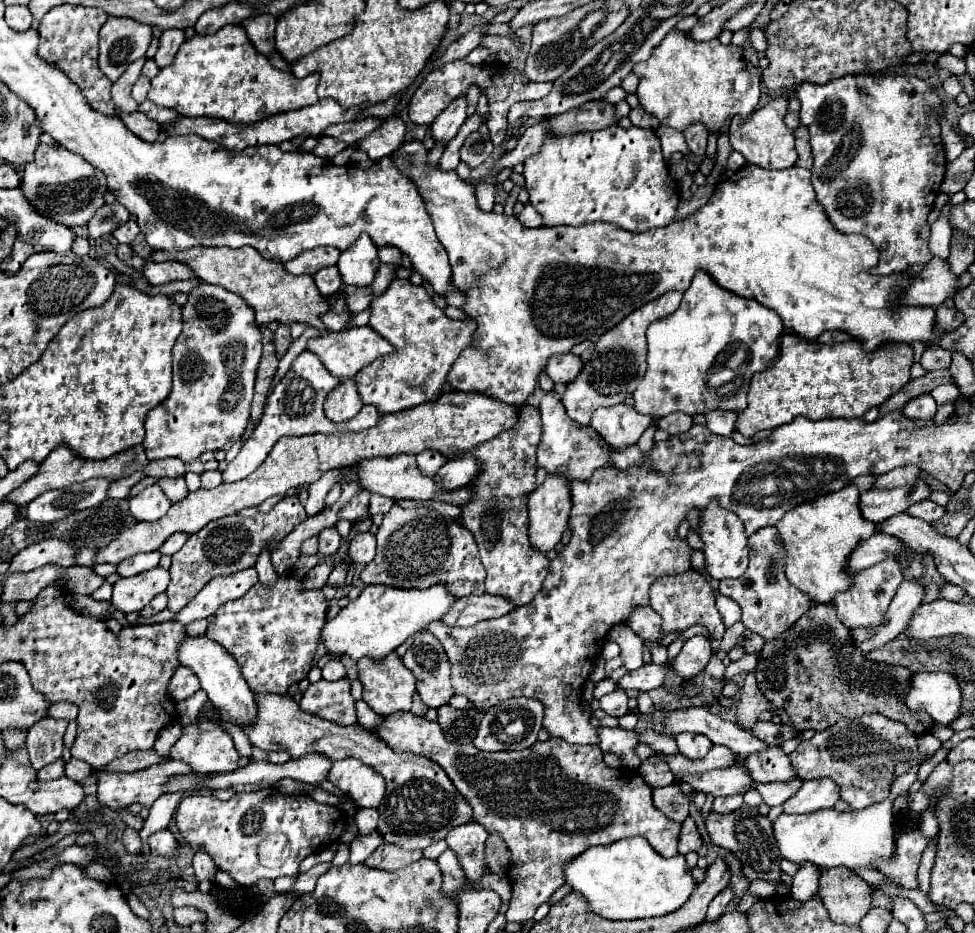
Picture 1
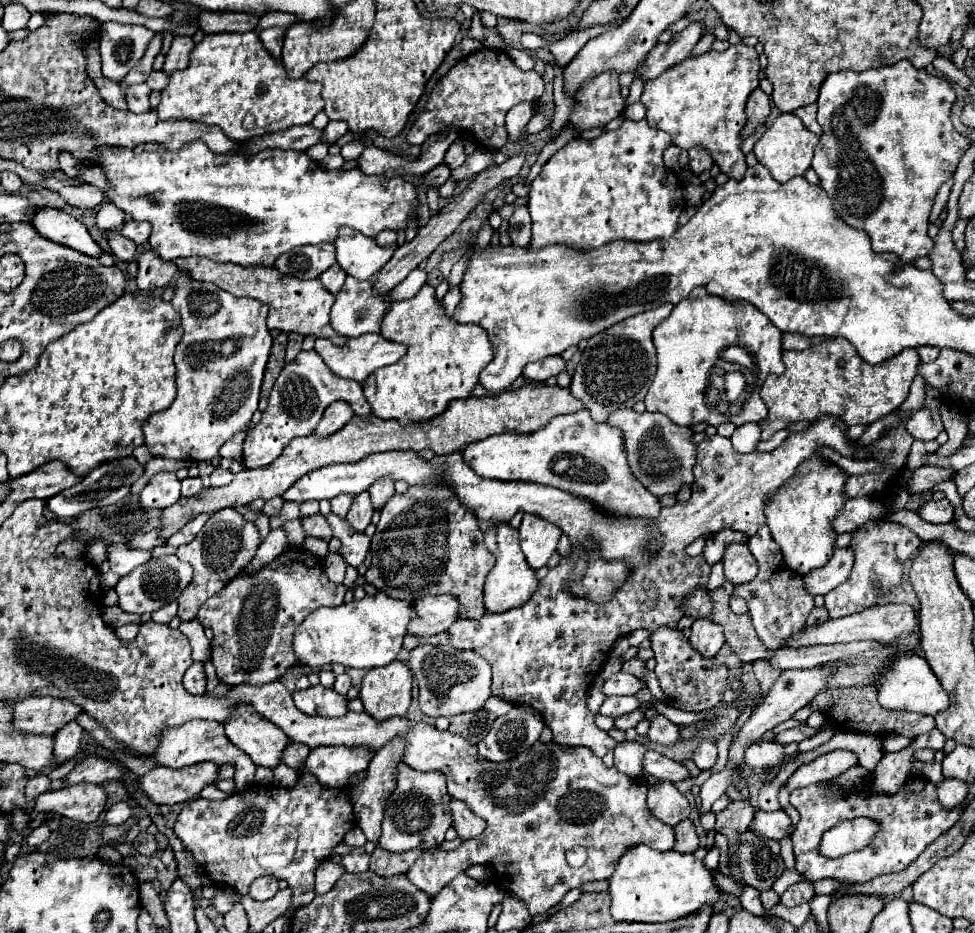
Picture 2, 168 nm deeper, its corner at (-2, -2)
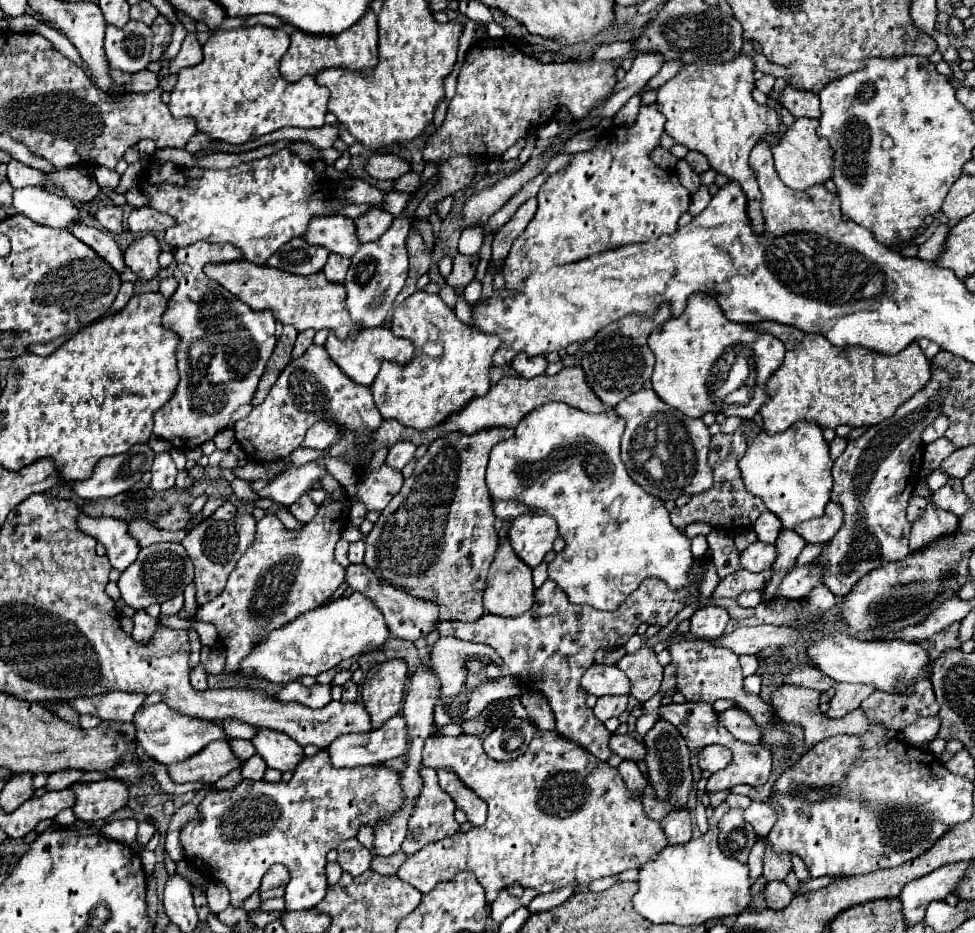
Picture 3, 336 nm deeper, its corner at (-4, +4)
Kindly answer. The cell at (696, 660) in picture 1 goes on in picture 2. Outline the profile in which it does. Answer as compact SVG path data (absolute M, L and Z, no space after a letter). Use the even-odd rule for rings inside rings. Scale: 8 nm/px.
M694 620L690 644L700 656L714 658L724 644L722 628L718 624L714 624L712 620Z

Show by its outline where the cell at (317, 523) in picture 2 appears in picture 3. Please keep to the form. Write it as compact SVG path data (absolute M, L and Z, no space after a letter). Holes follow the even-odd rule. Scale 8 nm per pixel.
M302 496L298 502L294 502L294 504L288 508L288 512L290 512L296 520L300 520L300 522L310 522L310 520L314 518L316 510L318 510L318 506L312 502L310 496Z

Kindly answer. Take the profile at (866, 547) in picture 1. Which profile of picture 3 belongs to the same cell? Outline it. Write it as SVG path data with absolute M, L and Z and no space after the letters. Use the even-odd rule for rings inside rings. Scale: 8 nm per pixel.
M800 566L800 568L792 568L790 574L786 574L780 580L780 586L776 590L776 594L782 594L782 598L802 598L810 592L810 588L822 584L820 578L820 566Z

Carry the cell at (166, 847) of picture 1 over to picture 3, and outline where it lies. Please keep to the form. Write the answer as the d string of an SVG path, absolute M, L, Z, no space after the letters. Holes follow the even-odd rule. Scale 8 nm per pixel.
M140 822L138 824L138 842L146 844L154 836L154 832L156 832L156 828L152 822Z

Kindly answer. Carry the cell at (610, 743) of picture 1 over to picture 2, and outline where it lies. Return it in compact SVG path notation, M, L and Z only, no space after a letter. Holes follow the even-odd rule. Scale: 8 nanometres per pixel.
M624 740L624 742L618 742L616 748L614 748L614 766L624 772L626 776L630 778L636 778L640 772L642 772L642 760L644 760L644 744L632 740Z

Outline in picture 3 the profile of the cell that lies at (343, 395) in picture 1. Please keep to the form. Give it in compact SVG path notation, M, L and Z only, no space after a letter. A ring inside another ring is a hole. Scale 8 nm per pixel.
M318 422L318 424L314 424L314 426L306 432L302 446L314 448L314 450L326 450L326 448L330 448L338 438L340 438L340 432L336 430L336 426L334 426L332 422Z

